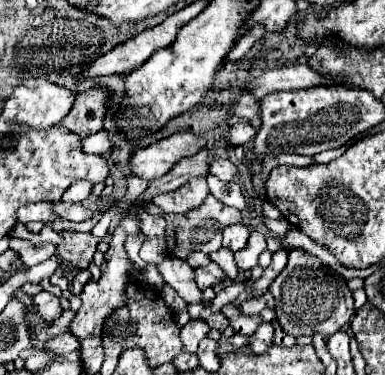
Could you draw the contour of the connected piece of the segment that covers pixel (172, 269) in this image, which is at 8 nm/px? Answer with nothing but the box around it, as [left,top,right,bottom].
[158,257,202,303]

